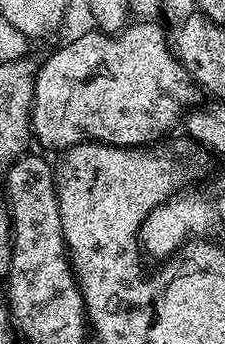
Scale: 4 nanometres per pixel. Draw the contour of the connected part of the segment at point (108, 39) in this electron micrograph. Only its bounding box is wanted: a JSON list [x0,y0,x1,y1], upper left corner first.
[31,21,201,153]

